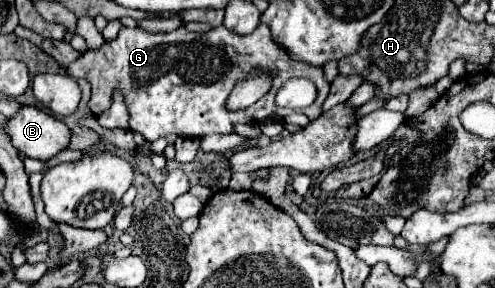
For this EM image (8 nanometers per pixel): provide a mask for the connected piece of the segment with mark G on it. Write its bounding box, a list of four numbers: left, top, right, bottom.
[68,25,330,143]

